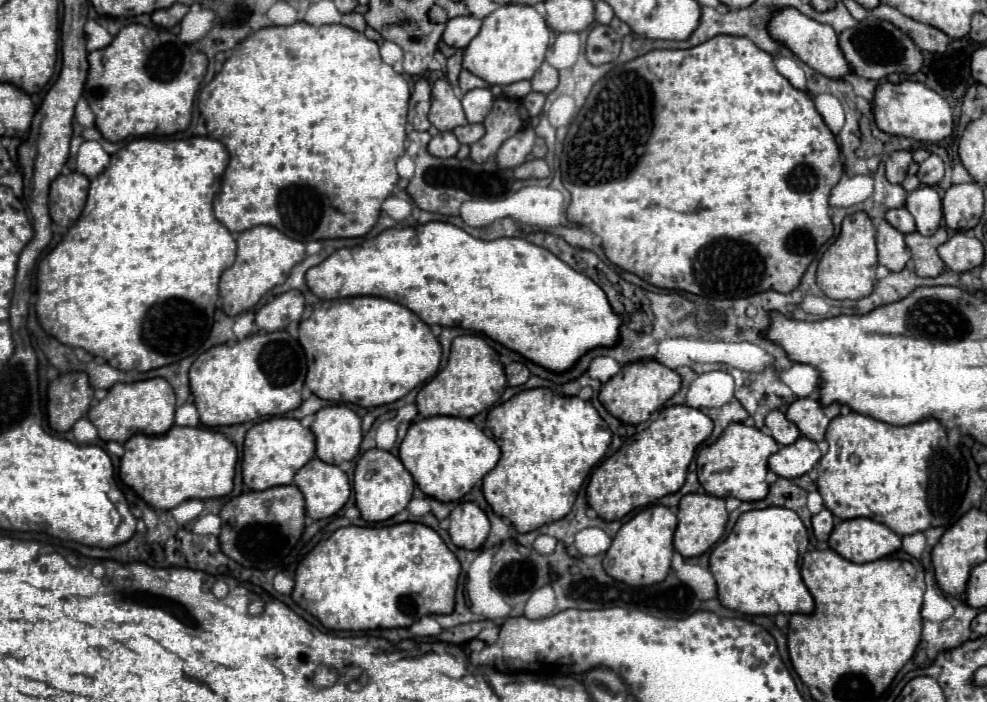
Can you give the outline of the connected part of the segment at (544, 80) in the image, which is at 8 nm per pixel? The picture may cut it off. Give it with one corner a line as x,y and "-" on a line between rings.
544,62
538,72
532,76
532,90
534,92
542,92
542,94
550,94
556,86
558,86
558,70
552,68
548,62

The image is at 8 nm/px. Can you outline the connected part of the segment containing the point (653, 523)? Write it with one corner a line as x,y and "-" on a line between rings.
652,504
636,512
636,516
624,522
618,534
614,536
614,542
604,556
604,570
614,580
620,580
630,586
650,586
662,582
670,572
670,562
674,554
672,548
674,530
676,530
676,516
670,512
670,508
662,504

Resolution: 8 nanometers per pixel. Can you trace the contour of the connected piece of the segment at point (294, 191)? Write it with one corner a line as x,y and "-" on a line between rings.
296,22
290,26
268,26
256,30
244,42
240,42
234,54
224,62
222,70
214,76
214,80
200,90
198,108
206,120
208,136
220,140
230,152
230,164
224,172
220,192
213,204
214,215
230,232
244,232
252,226
272,224
274,228
280,228
280,232
284,232
286,236
306,242
324,238
356,238
370,232
370,228
378,220
382,202
392,194
392,188
400,178
396,172
396,160
406,152
406,112
410,100
408,82
390,64
382,62
378,50
380,48
374,40
368,40
364,34
344,24
328,24
318,28
308,22

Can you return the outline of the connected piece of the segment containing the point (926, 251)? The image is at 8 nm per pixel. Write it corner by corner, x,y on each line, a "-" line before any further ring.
938,228
932,236
922,236
918,232
912,232
906,236
906,244
912,250
914,260
914,272
918,276
938,276
944,270
944,262
940,260
936,248
948,240
948,234
944,228

